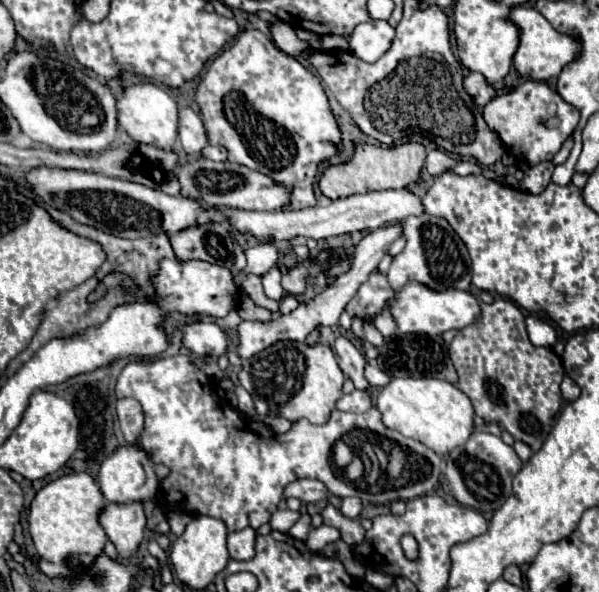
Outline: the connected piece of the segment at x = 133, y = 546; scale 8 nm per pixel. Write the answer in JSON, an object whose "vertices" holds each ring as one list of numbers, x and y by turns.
{"vertices":[[106,504,100,524,122,558,132,558,144,538,146,516,142,504]]}

